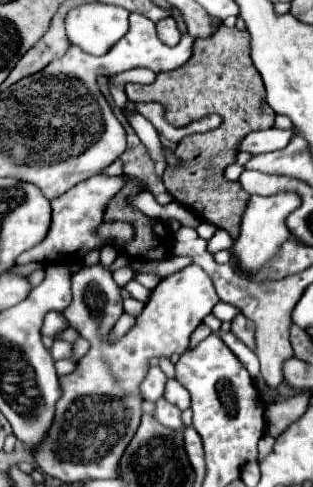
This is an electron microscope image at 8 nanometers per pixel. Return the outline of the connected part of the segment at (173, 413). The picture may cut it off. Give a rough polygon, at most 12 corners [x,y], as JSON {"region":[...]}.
{"region":[[160,398],[154,418],[172,430],[184,430],[180,410]]}

